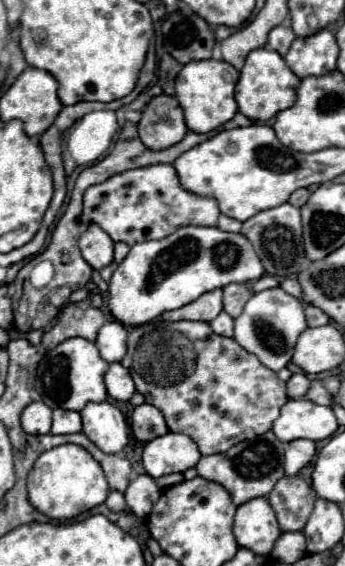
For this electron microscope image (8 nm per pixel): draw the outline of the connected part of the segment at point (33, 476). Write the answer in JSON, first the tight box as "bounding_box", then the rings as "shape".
{"bounding_box":[27,445,109,521],"shape":[[[59,445],[45,451],[27,475],[29,503],[49,519],[69,521],[101,505],[109,495],[109,485],[101,465],[79,445]]]}

